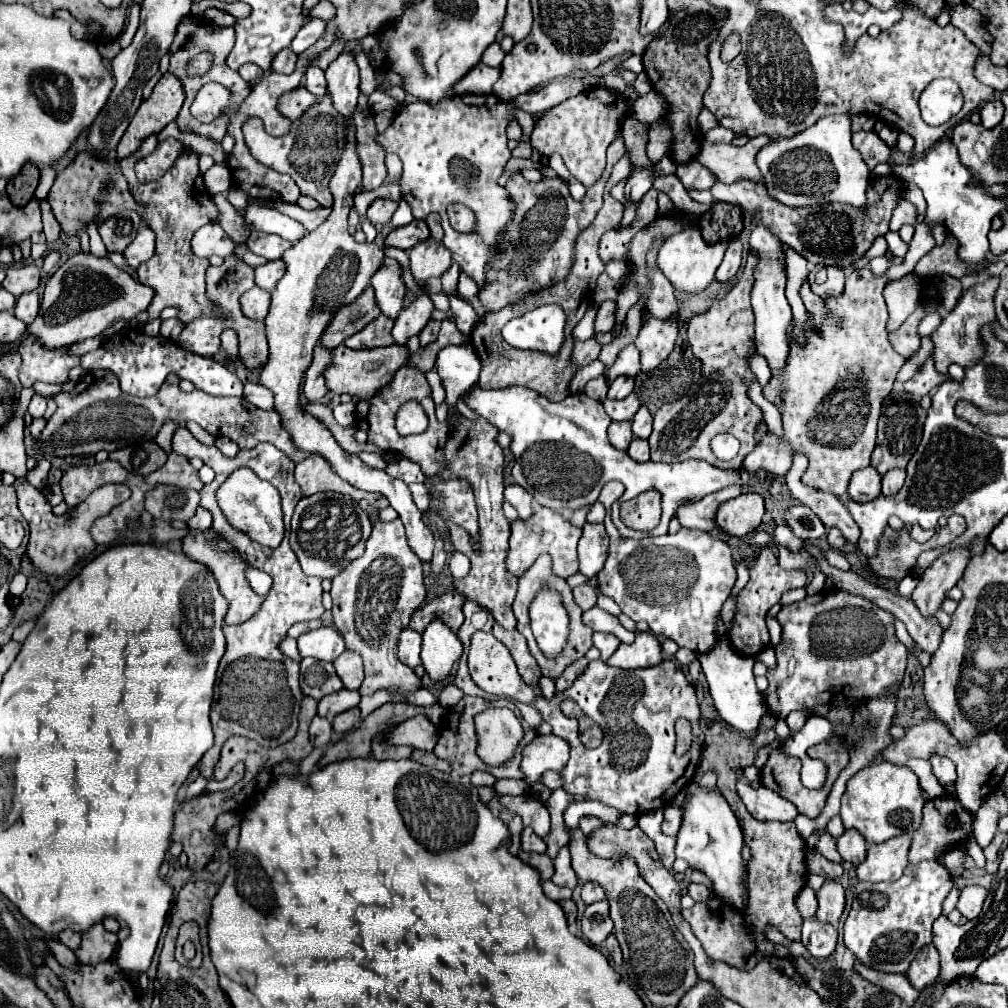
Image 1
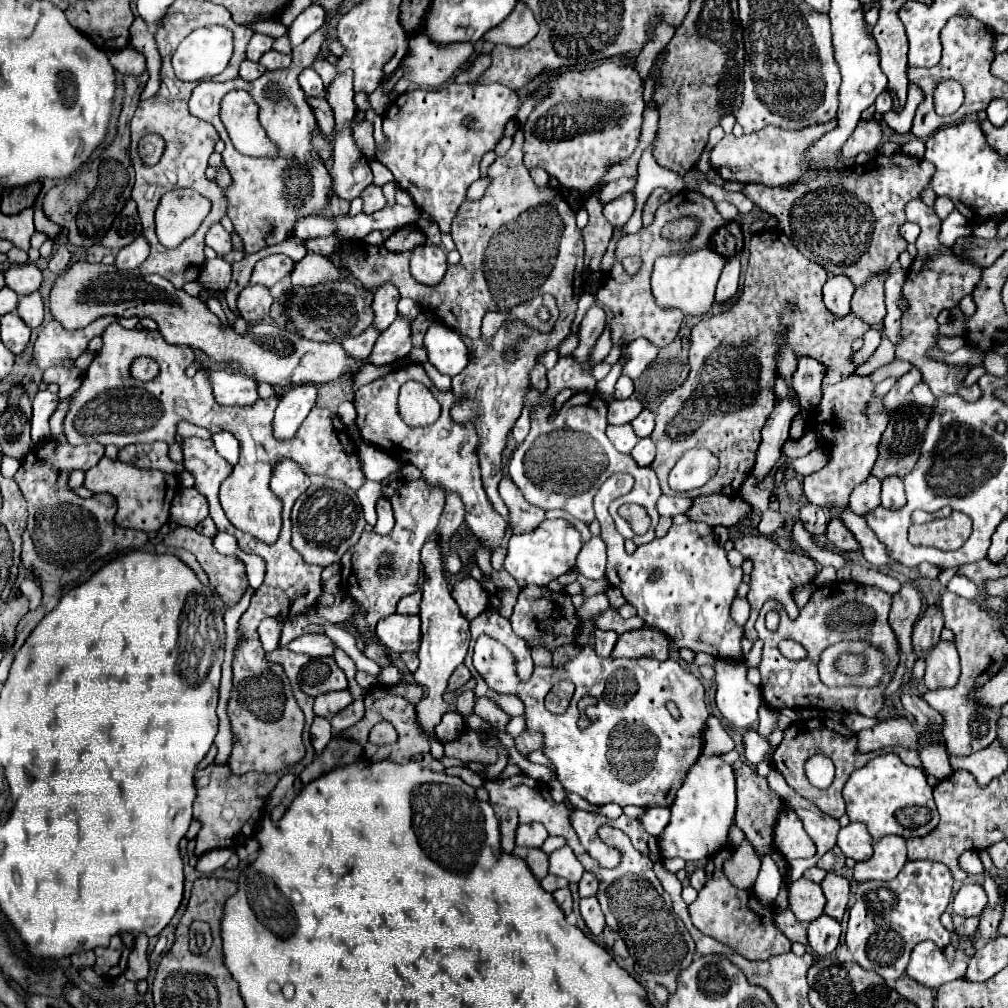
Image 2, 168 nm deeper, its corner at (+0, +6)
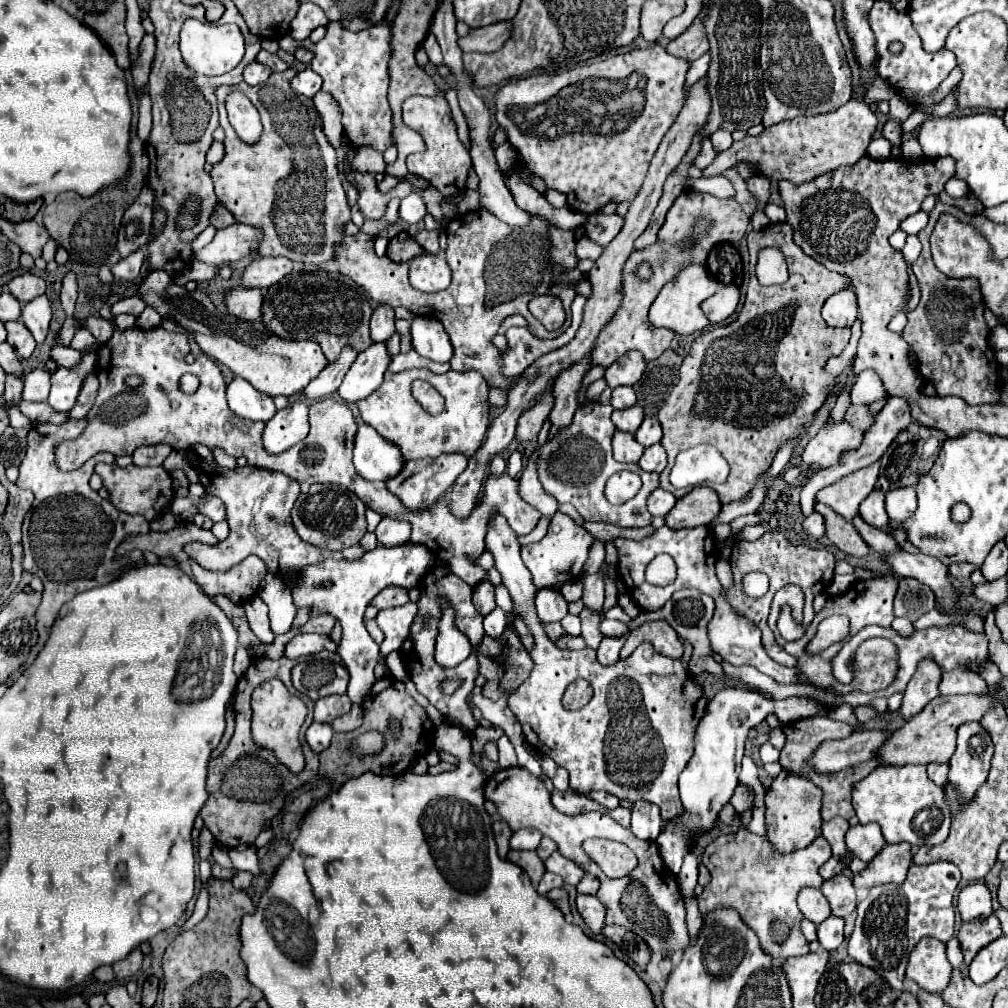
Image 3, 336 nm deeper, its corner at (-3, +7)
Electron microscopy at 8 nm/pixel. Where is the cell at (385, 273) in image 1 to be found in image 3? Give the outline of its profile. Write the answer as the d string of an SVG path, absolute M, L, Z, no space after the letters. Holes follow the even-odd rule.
M377 306L371 318L371 340L387 342L395 334L395 312L391 306Z

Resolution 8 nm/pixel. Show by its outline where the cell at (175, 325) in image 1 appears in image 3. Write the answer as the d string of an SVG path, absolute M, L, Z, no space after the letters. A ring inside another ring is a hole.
M153 270L139 286L137 292L149 306L159 310L169 310L165 318L177 318L179 326L191 332L207 356L231 368L235 376L245 378L257 390L271 396L295 396L299 394L325 366L327 358L313 340L281 340L271 336L271 332L261 322L243 322L233 314L219 312L207 294L187 292L183 286L175 286L165 270Z

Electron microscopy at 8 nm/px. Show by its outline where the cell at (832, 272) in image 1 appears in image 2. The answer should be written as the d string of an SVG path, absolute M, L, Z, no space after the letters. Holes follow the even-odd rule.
M830 275L824 283L824 303L836 317L848 315L852 293L854 285L850 279L844 279L844 275Z

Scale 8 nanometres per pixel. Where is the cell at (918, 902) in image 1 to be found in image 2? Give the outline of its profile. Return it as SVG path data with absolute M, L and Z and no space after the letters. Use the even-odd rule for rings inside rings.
M908 861L904 865L904 869L900 871L900 875L894 877L892 881L858 883L856 893L854 893L856 903L850 909L850 919L848 919L848 929L846 929L846 945L848 945L854 961L868 971L880 973L884 981L894 983L906 971L908 961L910 961L910 951L914 949L916 943L930 939L938 947L946 947L950 943L950 933L940 923L940 915L944 913L944 909L950 903L952 883L954 883L954 879L952 879L948 867L942 863L936 863L936 861ZM880 889L886 891L886 895L888 895L886 899L880 899Z

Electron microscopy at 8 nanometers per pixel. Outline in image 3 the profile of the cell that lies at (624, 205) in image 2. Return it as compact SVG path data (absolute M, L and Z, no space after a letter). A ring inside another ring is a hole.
M597 212L597 214L589 216L589 222L585 224L585 234L589 240L593 240L601 246L607 246L619 234L621 226L623 226L621 216L617 216L617 214L605 216L605 214Z

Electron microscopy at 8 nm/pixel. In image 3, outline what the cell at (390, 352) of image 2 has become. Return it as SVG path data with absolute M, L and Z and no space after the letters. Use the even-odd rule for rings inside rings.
M371 344L365 352L361 352L357 356L357 360L351 364L349 372L343 378L343 384L339 386L339 396L349 402L355 404L363 398L367 398L375 386L379 386L383 382L383 374L389 366L391 358L385 350L385 344Z

